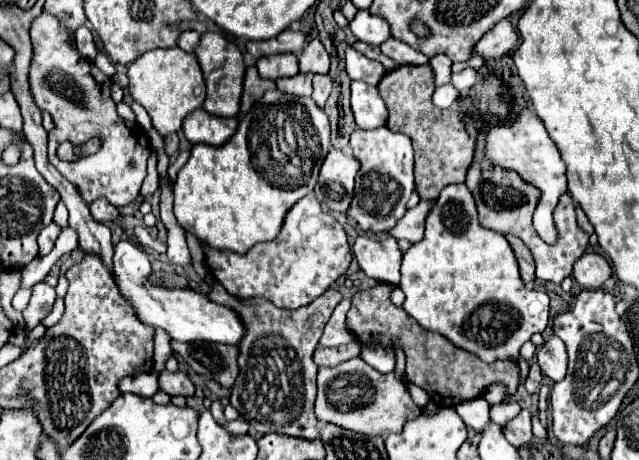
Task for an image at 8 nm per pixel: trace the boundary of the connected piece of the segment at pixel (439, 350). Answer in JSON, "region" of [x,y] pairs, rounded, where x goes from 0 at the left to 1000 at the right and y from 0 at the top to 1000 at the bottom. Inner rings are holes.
{"region":[[[590,617],[584,626],[577,626],[577,630],[556,635],[549,674],[543,683],[543,713],[556,726],[562,748],[596,748],[603,757],[618,757],[624,748],[631,757],[631,765],[634,765],[634,778],[637,778],[637,822],[646,835],[659,839],[674,861],[674,870],[684,883],[715,883],[725,870],[750,865],[772,835],[787,835],[793,843],[790,870],[797,870],[809,852],[809,839],[812,839],[812,791],[806,783],[778,783],[772,791],[759,791],[750,774],[709,752],[696,730],[671,722],[671,717],[662,717],[634,674],[621,670],[618,661],[612,661],[612,630],[615,630],[612,617]]]}

